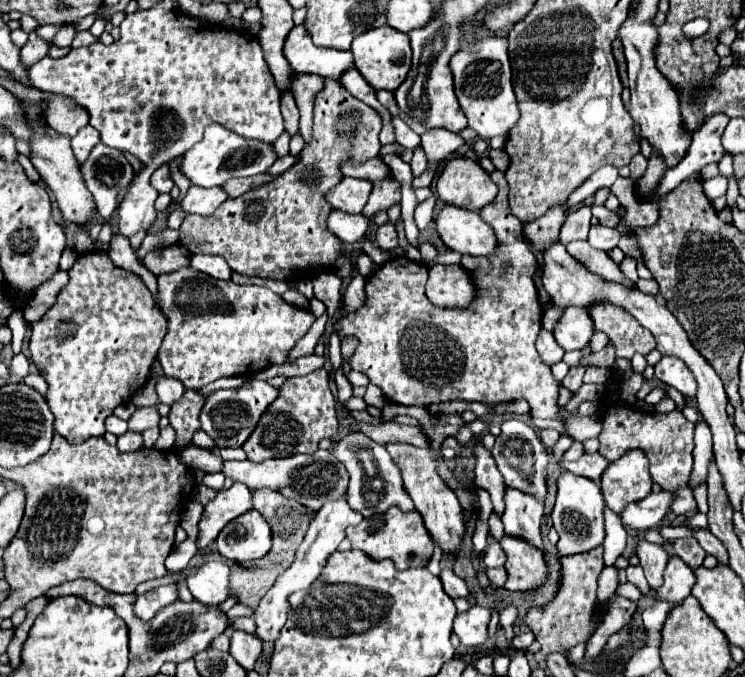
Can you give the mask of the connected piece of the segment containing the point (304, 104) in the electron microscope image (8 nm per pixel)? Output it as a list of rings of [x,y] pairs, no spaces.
[[[294,73],[290,79],[290,89],[300,109],[300,133],[308,141],[310,129],[312,129],[310,107],[314,105],[316,95],[324,89],[324,77],[312,75],[312,73]]]

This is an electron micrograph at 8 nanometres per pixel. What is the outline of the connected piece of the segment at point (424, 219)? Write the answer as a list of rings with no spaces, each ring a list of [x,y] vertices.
[[[432,196],[417,205],[414,212],[414,220],[420,231],[422,231],[422,229],[426,229],[428,223],[433,220],[435,201],[435,197]]]

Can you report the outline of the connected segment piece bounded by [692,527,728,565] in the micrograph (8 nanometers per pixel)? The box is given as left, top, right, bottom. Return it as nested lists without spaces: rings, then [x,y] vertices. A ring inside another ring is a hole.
[[[706,527],[706,529],[694,529],[694,531],[692,531],[692,535],[698,539],[700,547],[702,547],[708,555],[714,555],[714,557],[718,559],[718,563],[728,565],[728,553],[726,553],[724,545],[716,539],[716,535],[714,535],[714,533],[710,533],[710,529],[708,529],[708,527]]]

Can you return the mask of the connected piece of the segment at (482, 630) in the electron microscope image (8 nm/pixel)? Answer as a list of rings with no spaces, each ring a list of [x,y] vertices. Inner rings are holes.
[[[472,605],[468,611],[454,617],[454,633],[462,645],[480,645],[486,641],[486,627],[490,623],[490,611],[480,605]]]

